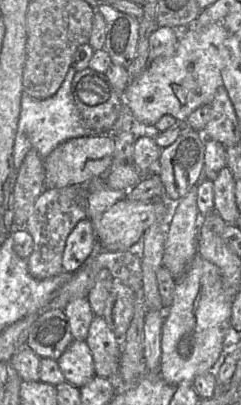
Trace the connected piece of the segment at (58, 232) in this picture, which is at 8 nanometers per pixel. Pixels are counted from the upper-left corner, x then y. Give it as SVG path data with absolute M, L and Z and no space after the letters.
M81 186L46 188L35 201L25 230L33 239L33 250L27 259L29 274L42 280L63 272L62 255L66 240L76 224L88 216L88 191Z

